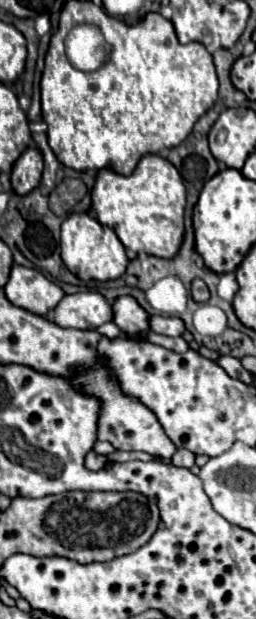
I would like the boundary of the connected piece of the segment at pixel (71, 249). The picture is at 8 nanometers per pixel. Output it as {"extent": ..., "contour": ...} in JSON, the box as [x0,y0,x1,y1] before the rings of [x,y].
{"extent":[60,214,128,280],"contour":[[[70,214],[62,222],[62,236],[60,236],[60,248],[62,248],[62,260],[66,268],[78,276],[80,280],[116,280],[126,272],[128,256],[124,244],[118,240],[116,232],[104,224],[100,224],[90,214]]]}

